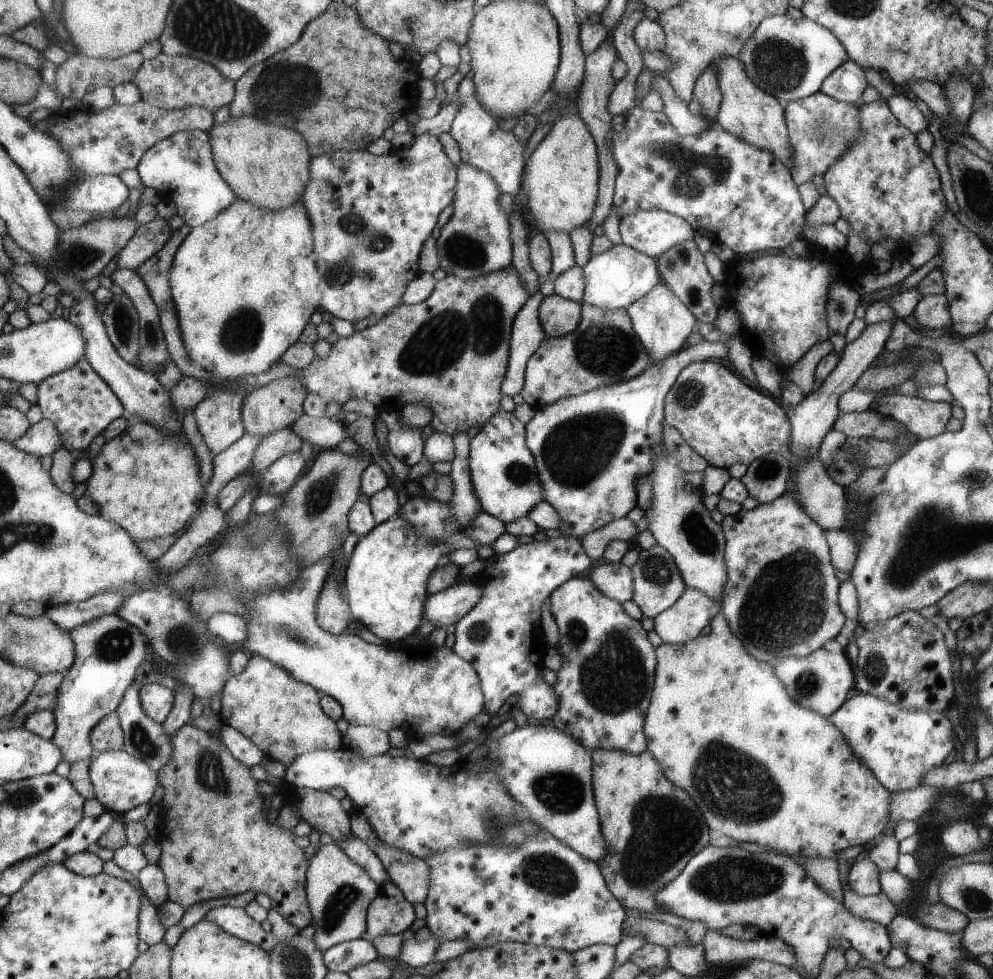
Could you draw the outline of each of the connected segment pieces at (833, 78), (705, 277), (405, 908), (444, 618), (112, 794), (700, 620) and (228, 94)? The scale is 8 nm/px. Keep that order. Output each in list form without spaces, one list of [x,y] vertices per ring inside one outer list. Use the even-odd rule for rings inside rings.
[[[851,59],[842,62],[822,81],[819,91],[835,100],[857,104],[861,93],[868,85],[863,77],[863,71],[863,68]]]
[[[693,239],[683,240],[677,245],[671,246],[666,252],[658,257],[658,269],[661,275],[661,282],[673,291],[673,294],[685,305],[685,308],[699,320],[709,324],[717,316],[719,306],[711,301],[709,290],[715,283],[707,272],[703,253],[697,249]]]
[[[387,877],[378,896],[366,910],[366,934],[370,938],[383,934],[401,934],[409,930],[415,920],[413,905],[407,902],[398,886]]]
[[[467,580],[431,593],[422,610],[422,622],[431,622],[435,630],[451,630],[481,596],[481,589],[480,584]]]
[[[125,750],[103,751],[95,755],[89,774],[96,790],[96,798],[105,805],[107,811],[123,815],[137,805],[147,803],[159,782],[155,771]]]
[[[685,587],[682,595],[654,616],[654,630],[663,643],[679,644],[695,638],[720,612],[720,604],[695,589]]]
[[[161,52],[155,58],[144,59],[131,82],[139,89],[141,100],[151,106],[165,110],[185,107],[205,107],[215,112],[220,106],[227,106],[234,95],[234,81],[225,78],[214,66],[185,55],[166,55]]]

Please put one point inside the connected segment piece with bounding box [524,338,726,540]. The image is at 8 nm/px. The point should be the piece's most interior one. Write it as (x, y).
(589, 449)

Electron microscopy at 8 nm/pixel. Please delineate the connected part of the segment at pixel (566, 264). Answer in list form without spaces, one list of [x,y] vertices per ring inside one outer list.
[[[546,230],[542,232],[550,248],[550,272],[549,280],[561,274],[564,270],[574,265],[574,252],[569,235],[558,230]]]

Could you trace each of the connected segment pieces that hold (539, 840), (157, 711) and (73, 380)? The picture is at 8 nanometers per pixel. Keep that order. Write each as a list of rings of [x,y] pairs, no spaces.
[[[540,830],[520,845],[462,843],[449,846],[441,854],[432,854],[423,860],[429,865],[428,887],[423,902],[425,924],[430,934],[440,941],[467,940],[475,947],[483,948],[509,940],[548,946],[573,954],[597,943],[615,947],[621,940],[627,913],[622,903],[611,894],[598,863],[561,844],[548,832]]]
[[[147,683],[138,691],[143,712],[155,722],[165,721],[174,704],[172,690],[159,683]]]
[[[87,356],[69,370],[46,378],[38,387],[38,405],[43,418],[56,424],[62,443],[69,450],[79,450],[86,454],[95,437],[103,433],[116,418],[127,416],[118,394],[95,370]]]

